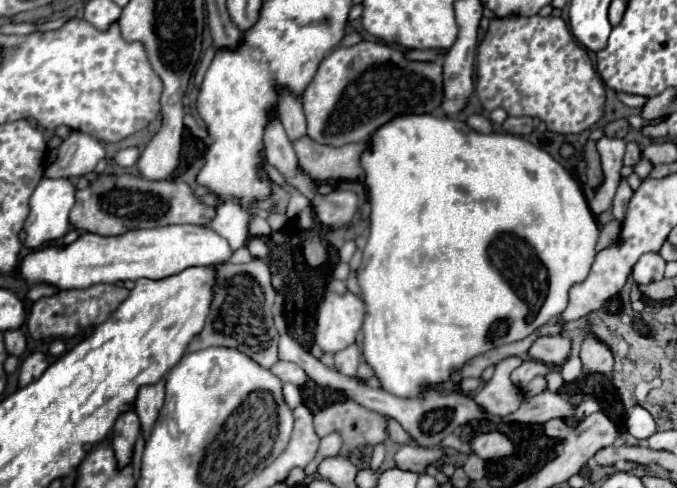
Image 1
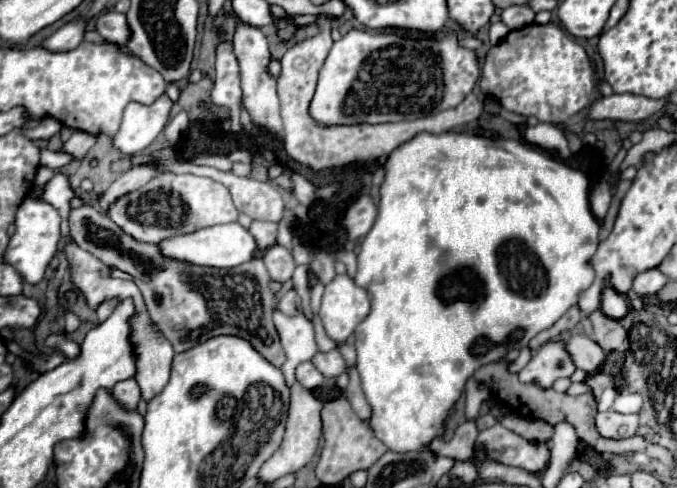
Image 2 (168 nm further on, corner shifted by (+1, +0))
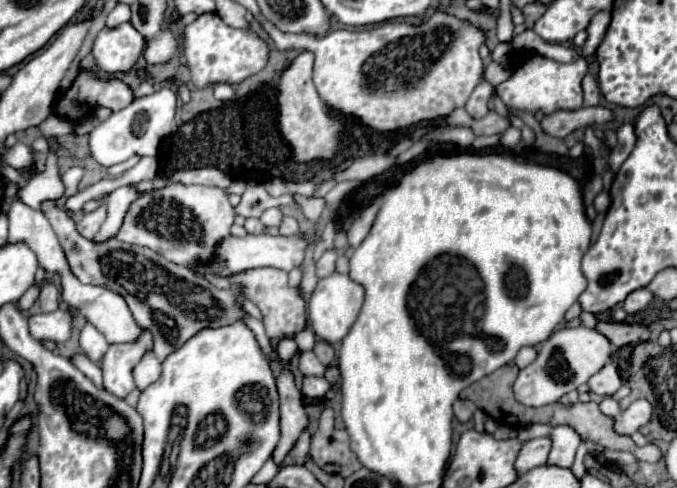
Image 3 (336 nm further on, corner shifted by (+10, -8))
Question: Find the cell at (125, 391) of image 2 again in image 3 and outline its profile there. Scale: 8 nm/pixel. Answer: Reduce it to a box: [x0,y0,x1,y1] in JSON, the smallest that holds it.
[100,332,152,398]

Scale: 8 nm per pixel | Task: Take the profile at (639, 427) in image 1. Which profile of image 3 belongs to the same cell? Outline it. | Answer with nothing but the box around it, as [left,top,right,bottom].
[600,396,620,418]

